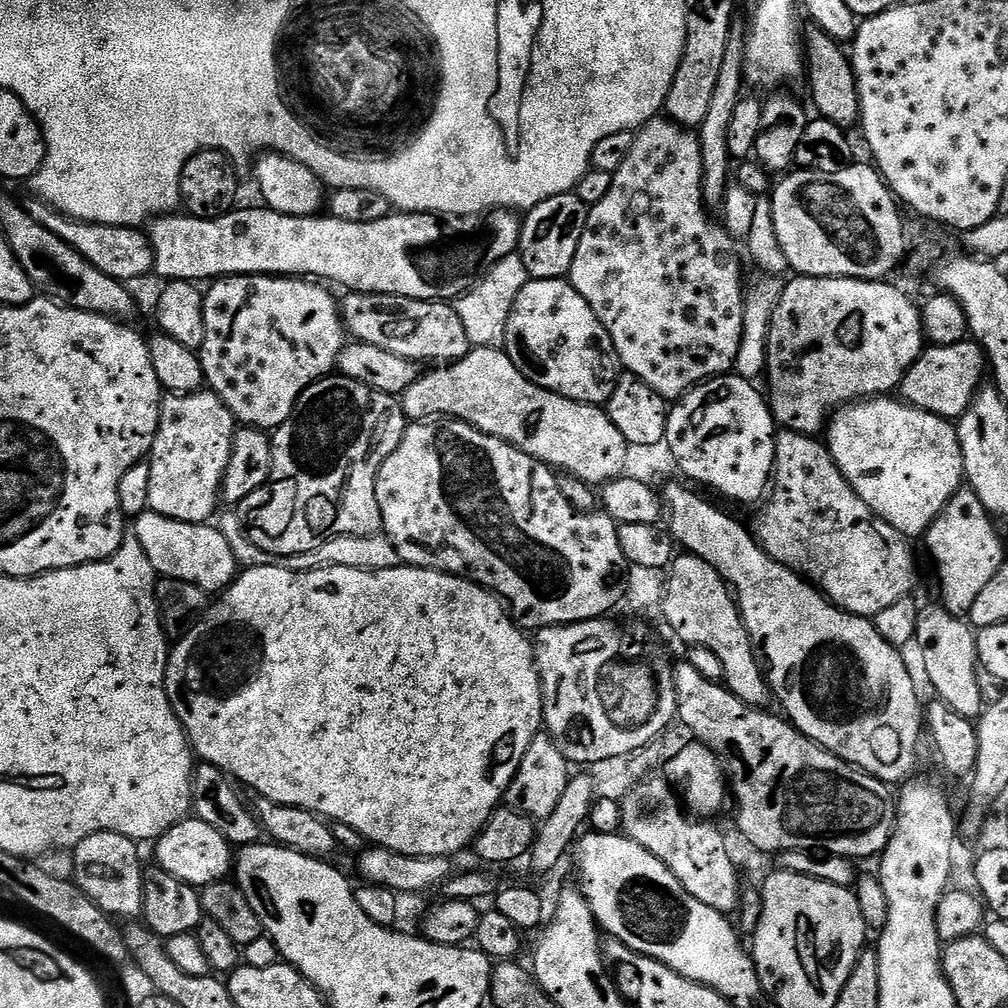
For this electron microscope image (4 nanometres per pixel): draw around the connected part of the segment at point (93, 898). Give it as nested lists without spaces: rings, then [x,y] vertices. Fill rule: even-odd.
[[[99,832],[82,838],[71,849],[74,883],[81,888],[90,902],[94,902],[109,916],[139,917],[144,911],[144,868],[140,864],[137,841],[113,832]]]

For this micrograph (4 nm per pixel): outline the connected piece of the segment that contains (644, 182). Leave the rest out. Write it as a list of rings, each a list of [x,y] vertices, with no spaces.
[[[657,118],[648,121],[643,128],[636,132],[636,141],[634,146],[630,146],[630,154],[626,154],[626,162],[622,162],[622,166],[618,166],[618,170],[612,173],[612,181],[610,182],[610,190],[606,193],[606,198],[602,198],[602,202],[591,205],[586,218],[586,230],[582,230],[582,242],[578,242],[578,254],[574,254],[574,262],[570,266],[566,277],[568,283],[574,286],[574,290],[578,290],[578,294],[582,294],[582,298],[586,298],[586,302],[590,306],[590,310],[594,310],[594,314],[598,318],[598,322],[602,322],[602,326],[610,334],[610,338],[614,342],[614,350],[618,354],[623,371],[630,376],[637,376],[643,384],[650,386],[650,390],[657,392],[663,400],[675,402],[683,398],[696,385],[704,383],[706,380],[712,380],[716,376],[722,376],[731,373],[735,366],[735,359],[738,358],[739,343],[742,342],[743,334],[743,318],[744,305],[746,299],[746,287],[740,281],[740,260],[736,257],[737,241],[728,236],[728,232],[724,226],[719,223],[717,225],[711,220],[709,209],[704,203],[704,195],[702,194],[702,146],[700,145],[699,135],[693,129],[684,128],[680,124],[667,118]]]

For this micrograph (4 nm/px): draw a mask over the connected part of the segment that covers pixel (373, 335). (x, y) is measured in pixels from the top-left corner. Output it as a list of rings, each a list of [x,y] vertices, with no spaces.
[[[349,291],[345,296],[348,297],[339,301],[338,311],[344,321],[345,333],[353,341],[382,346],[382,350],[390,350],[390,354],[417,362],[455,362],[470,351],[466,329],[451,303],[381,296],[374,292]]]

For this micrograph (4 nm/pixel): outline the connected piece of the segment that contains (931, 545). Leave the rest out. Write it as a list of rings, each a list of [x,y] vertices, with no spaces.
[[[964,486],[954,493],[948,505],[940,511],[940,517],[928,527],[928,552],[940,571],[938,600],[945,610],[956,617],[967,614],[970,606],[974,606],[979,592],[1006,562],[1004,540],[995,523],[997,521],[992,513],[986,510],[986,506],[982,506],[982,498]]]

